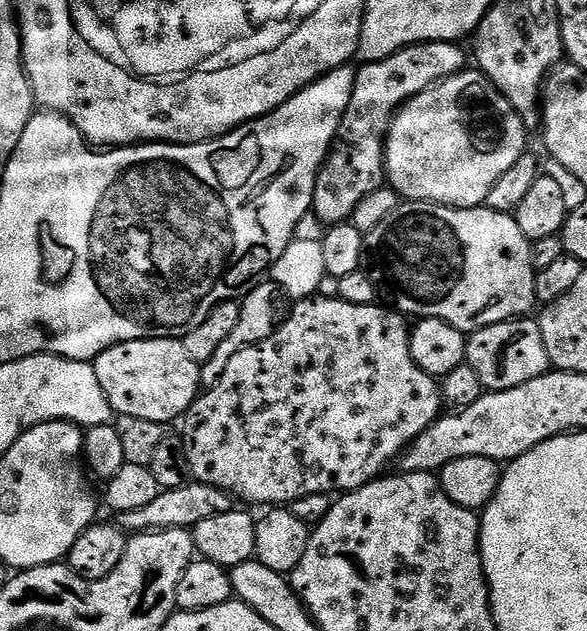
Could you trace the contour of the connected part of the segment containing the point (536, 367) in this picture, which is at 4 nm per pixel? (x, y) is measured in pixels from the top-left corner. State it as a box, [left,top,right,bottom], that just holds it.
[465,317,552,391]

